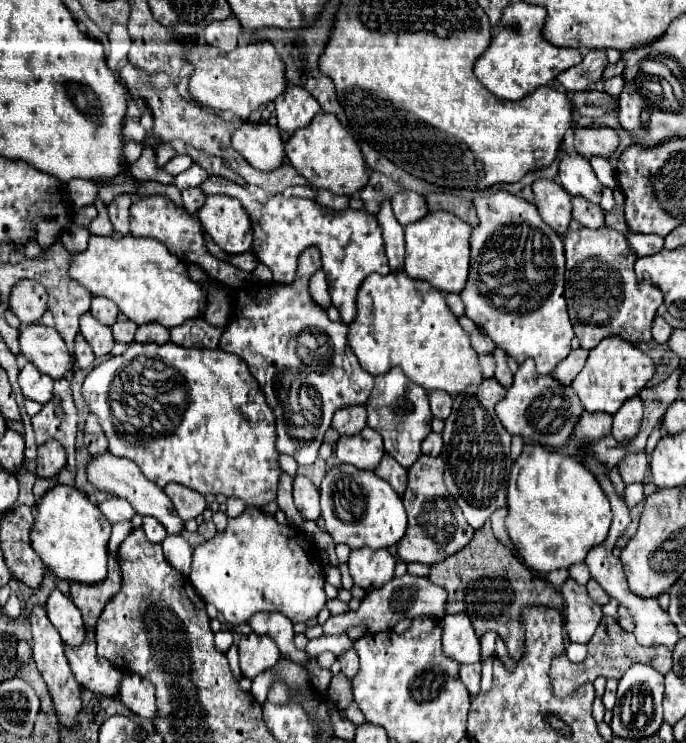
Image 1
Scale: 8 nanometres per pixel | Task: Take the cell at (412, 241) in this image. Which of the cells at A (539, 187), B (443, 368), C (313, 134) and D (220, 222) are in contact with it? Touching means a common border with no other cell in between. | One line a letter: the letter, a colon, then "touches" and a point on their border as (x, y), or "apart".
A: apart
B: touches (424, 281)
C: apart
D: apart

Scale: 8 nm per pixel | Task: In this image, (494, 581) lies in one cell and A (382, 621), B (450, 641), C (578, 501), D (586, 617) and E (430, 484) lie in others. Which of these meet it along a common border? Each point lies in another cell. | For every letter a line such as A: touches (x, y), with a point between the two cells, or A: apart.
A: touches (445, 592)
B: touches (470, 621)
C: touches (526, 565)
D: touches (562, 599)
E: touches (457, 551)

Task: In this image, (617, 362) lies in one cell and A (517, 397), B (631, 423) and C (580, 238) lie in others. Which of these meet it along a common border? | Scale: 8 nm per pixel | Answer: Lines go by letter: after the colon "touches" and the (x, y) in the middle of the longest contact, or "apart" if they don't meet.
A: touches (577, 397)
B: touches (624, 402)
C: touches (620, 337)

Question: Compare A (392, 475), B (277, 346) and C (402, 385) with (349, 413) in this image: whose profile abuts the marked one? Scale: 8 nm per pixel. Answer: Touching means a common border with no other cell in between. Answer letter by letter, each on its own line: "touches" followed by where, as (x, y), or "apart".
A: apart
B: touches (344, 407)
C: touches (367, 414)

